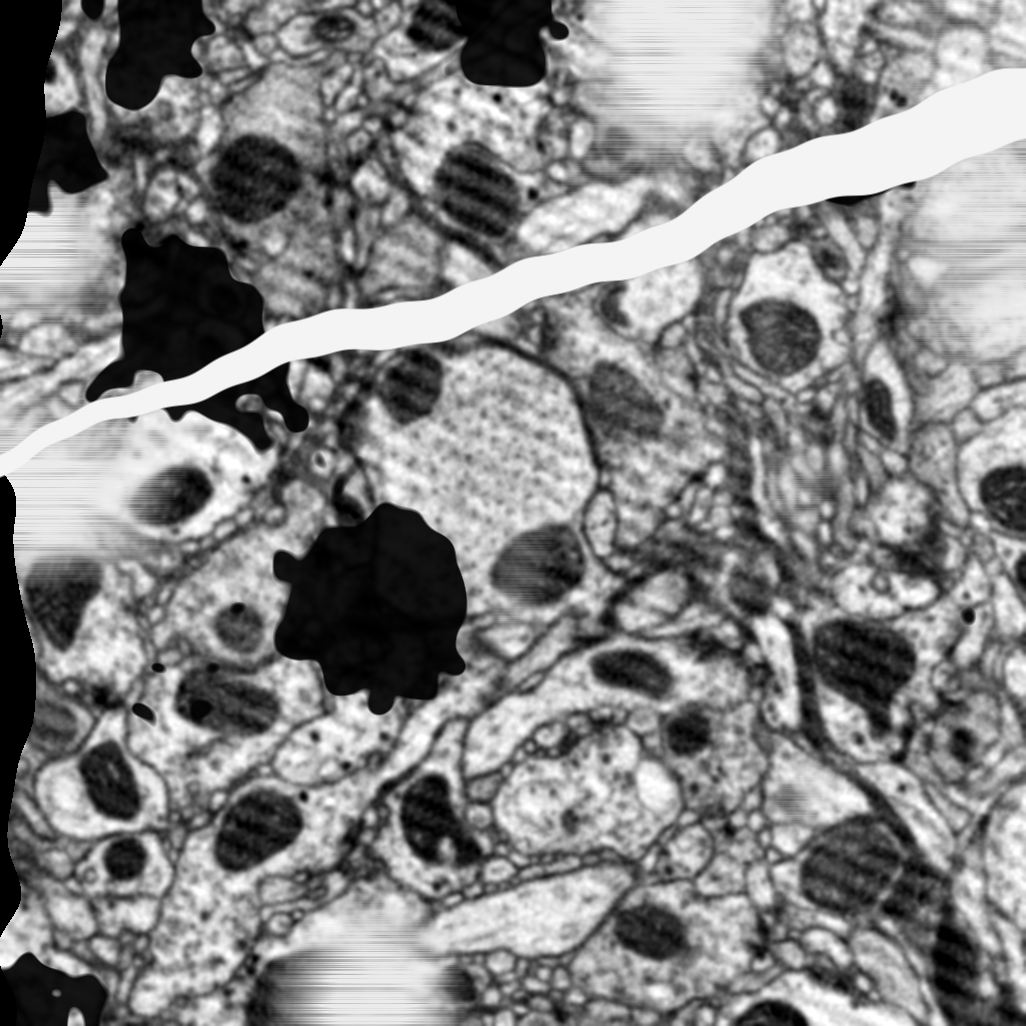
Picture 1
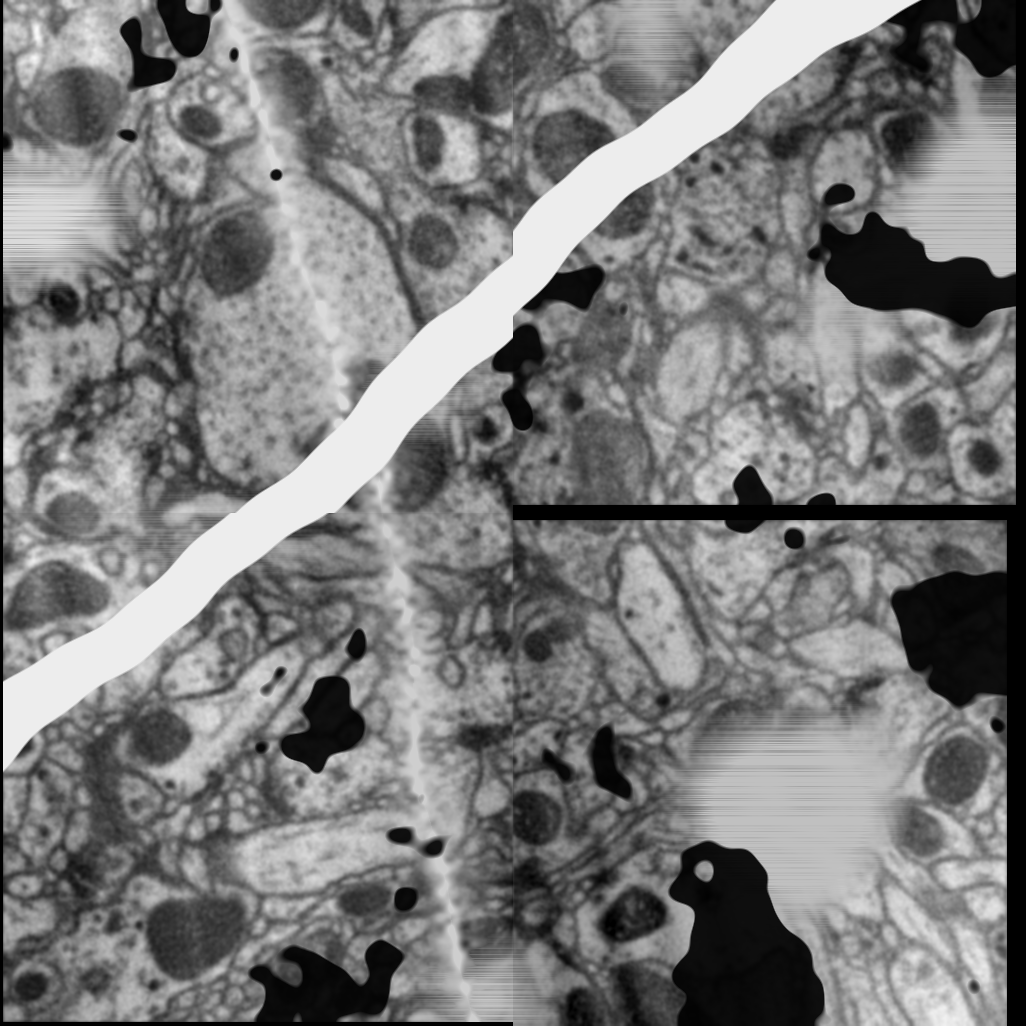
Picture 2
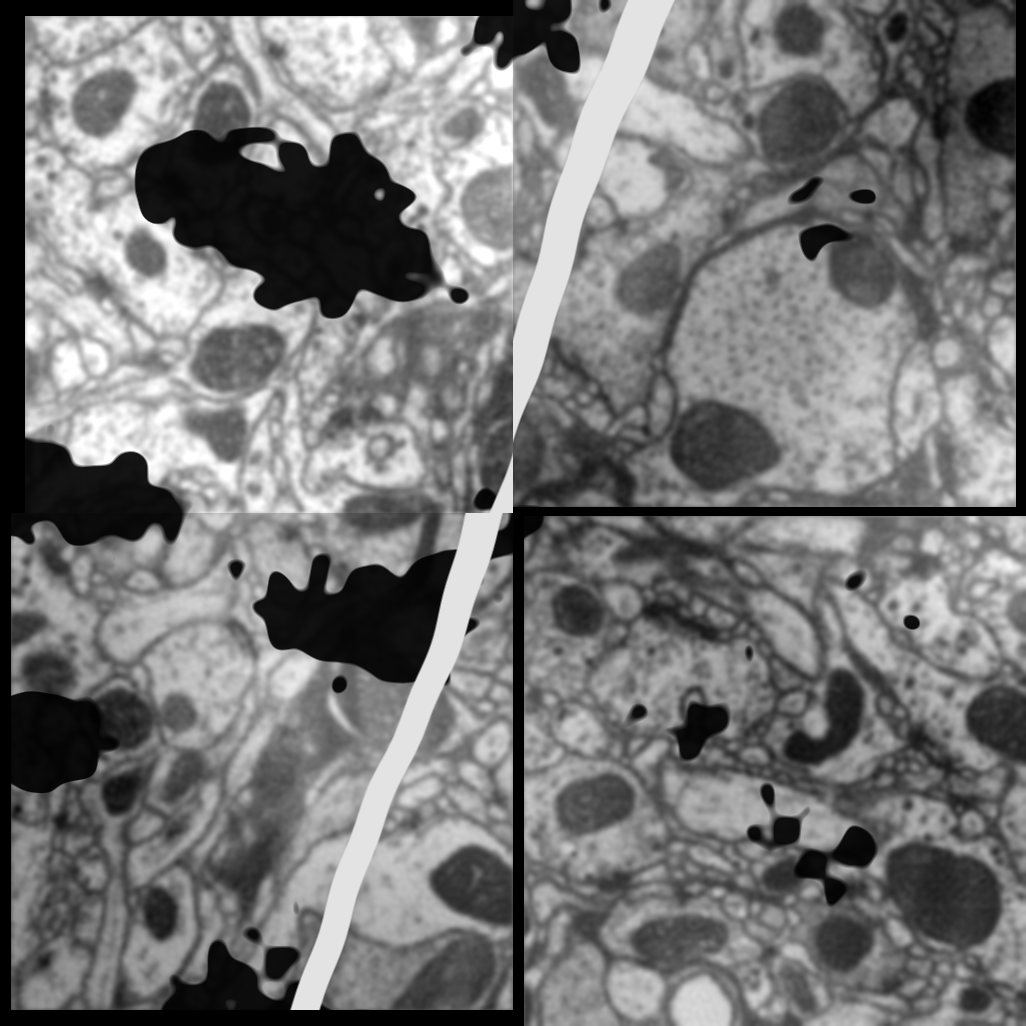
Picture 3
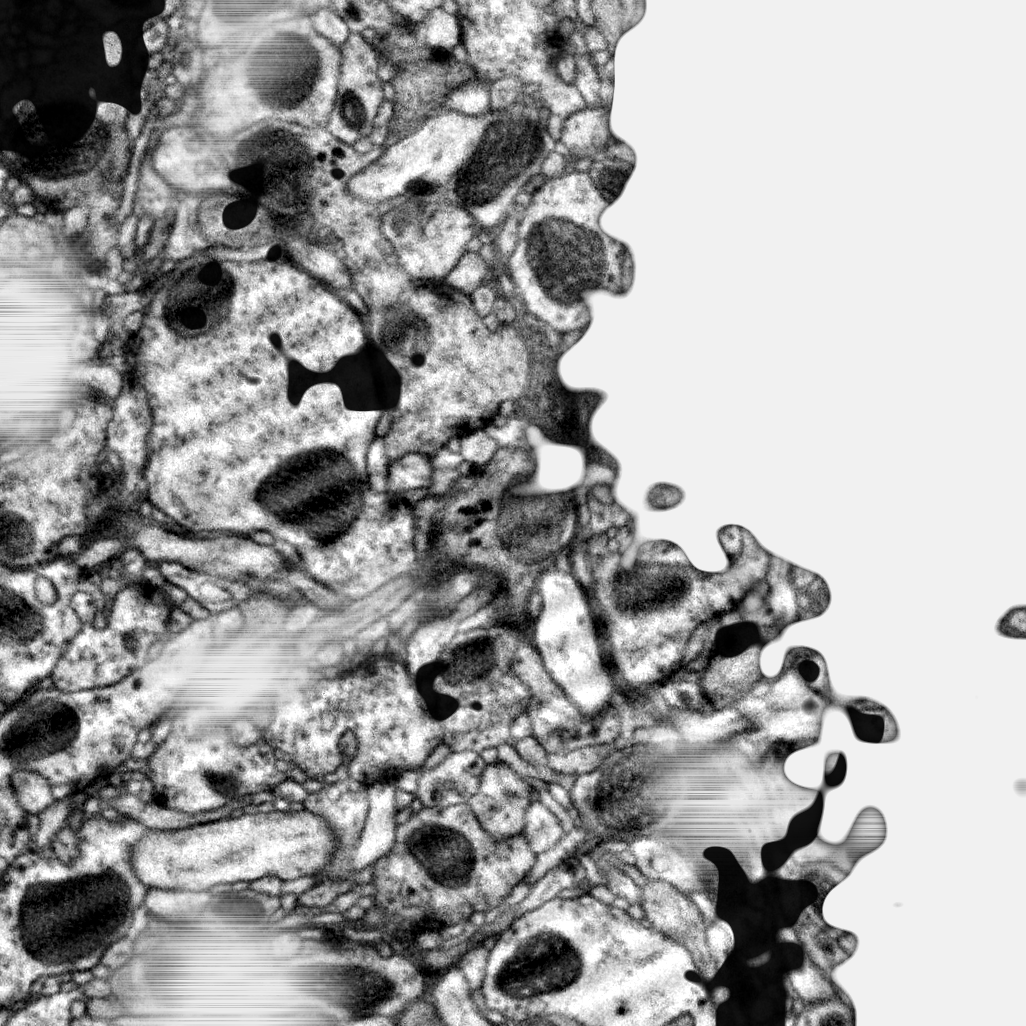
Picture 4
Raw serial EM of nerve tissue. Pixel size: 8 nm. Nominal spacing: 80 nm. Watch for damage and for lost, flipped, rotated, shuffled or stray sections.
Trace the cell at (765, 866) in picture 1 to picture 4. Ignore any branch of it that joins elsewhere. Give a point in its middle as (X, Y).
(542, 829)

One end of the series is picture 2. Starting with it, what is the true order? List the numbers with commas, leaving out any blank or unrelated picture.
2, 4, 3, 1

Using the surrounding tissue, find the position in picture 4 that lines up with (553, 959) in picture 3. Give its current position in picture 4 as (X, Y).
(460, 1012)

